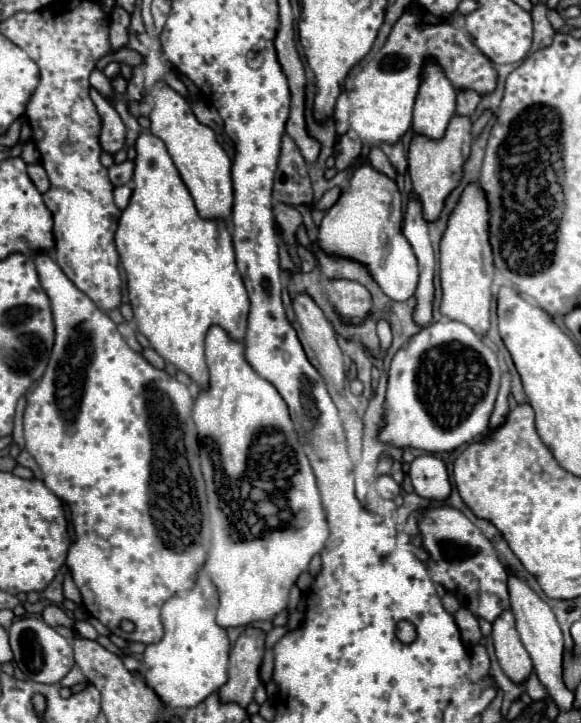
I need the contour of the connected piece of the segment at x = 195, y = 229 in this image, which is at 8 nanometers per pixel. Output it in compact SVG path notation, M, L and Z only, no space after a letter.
M142 131L136 139L136 167L134 167L134 191L132 191L132 199L130 199L130 205L124 209L122 217L120 217L120 225L118 225L118 231L116 231L116 249L118 249L118 255L120 255L120 263L126 271L126 281L128 281L128 299L130 299L130 305L132 305L132 311L134 311L134 323L138 325L138 331L150 341L152 349L166 361L166 363L172 363L178 371L184 372L197 386L188 387L194 403L200 394L200 391L208 389L208 371L206 371L206 361L204 361L204 337L208 333L208 329L212 325L220 325L234 341L242 341L244 339L244 333L246 333L246 317L248 317L248 309L250 309L250 303L248 303L248 295L246 295L246 287L242 283L242 277L236 269L236 261L234 261L234 249L232 249L232 237L230 237L230 231L226 227L226 221L222 219L212 219L212 221L206 221L206 219L200 219L198 213L196 213L196 207L194 207L194 201L192 201L192 195L190 191L186 189L184 181L180 179L180 173L176 169L176 165L172 163L168 151L166 151L166 145L162 143L162 139L158 139L156 135L152 135L150 131Z

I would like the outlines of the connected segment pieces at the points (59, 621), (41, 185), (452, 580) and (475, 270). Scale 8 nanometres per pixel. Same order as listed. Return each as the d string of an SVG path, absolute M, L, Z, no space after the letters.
M48 605L48 607L42 611L42 619L44 619L44 623L48 623L50 627L56 627L56 625L72 627L72 619L68 619L68 615L66 615L58 605Z
M36 163L36 165L28 165L28 175L30 175L32 183L36 185L36 189L38 189L40 193L46 193L46 191L48 191L50 183L48 183L46 171L44 171L44 167L42 167L40 163Z
M442 505L420 511L418 527L424 537L424 549L430 553L426 565L432 581L442 583L476 617L484 617L490 623L504 609L510 609L508 573L498 561L492 543L480 533L480 529L474 523L470 523L458 509Z
M468 185L450 215L448 227L440 241L440 283L442 305L440 313L448 319L468 325L474 333L484 335L490 327L492 299L492 249L488 243L488 203L478 185Z

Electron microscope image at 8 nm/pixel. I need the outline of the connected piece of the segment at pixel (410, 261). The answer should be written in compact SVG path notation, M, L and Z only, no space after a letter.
M366 163L354 171L348 189L342 191L338 203L322 219L318 245L330 255L364 263L392 301L408 301L418 285L418 263L410 243L400 233L400 219L402 195L396 183Z

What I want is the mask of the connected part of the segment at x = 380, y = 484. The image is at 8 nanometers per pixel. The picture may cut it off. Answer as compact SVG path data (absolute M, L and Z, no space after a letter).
M380 475L376 481L376 491L380 493L382 499L394 499L400 495L402 487L390 475Z

